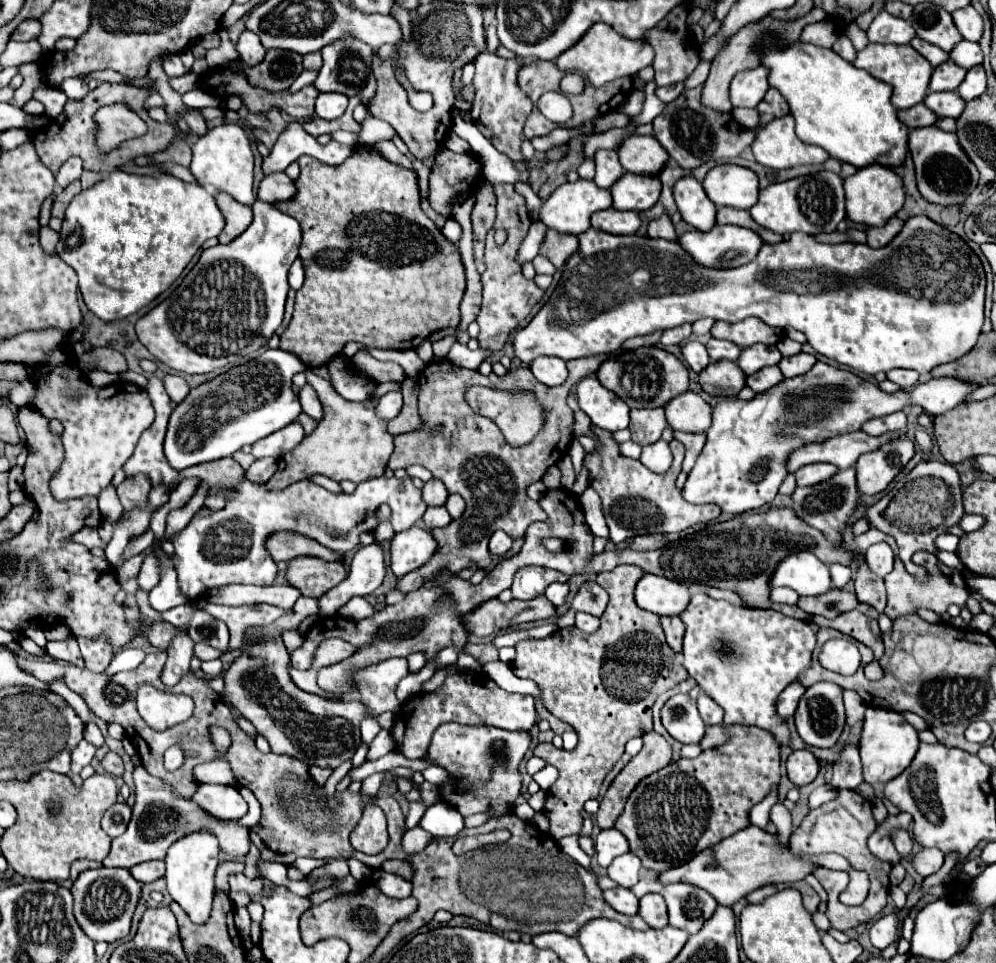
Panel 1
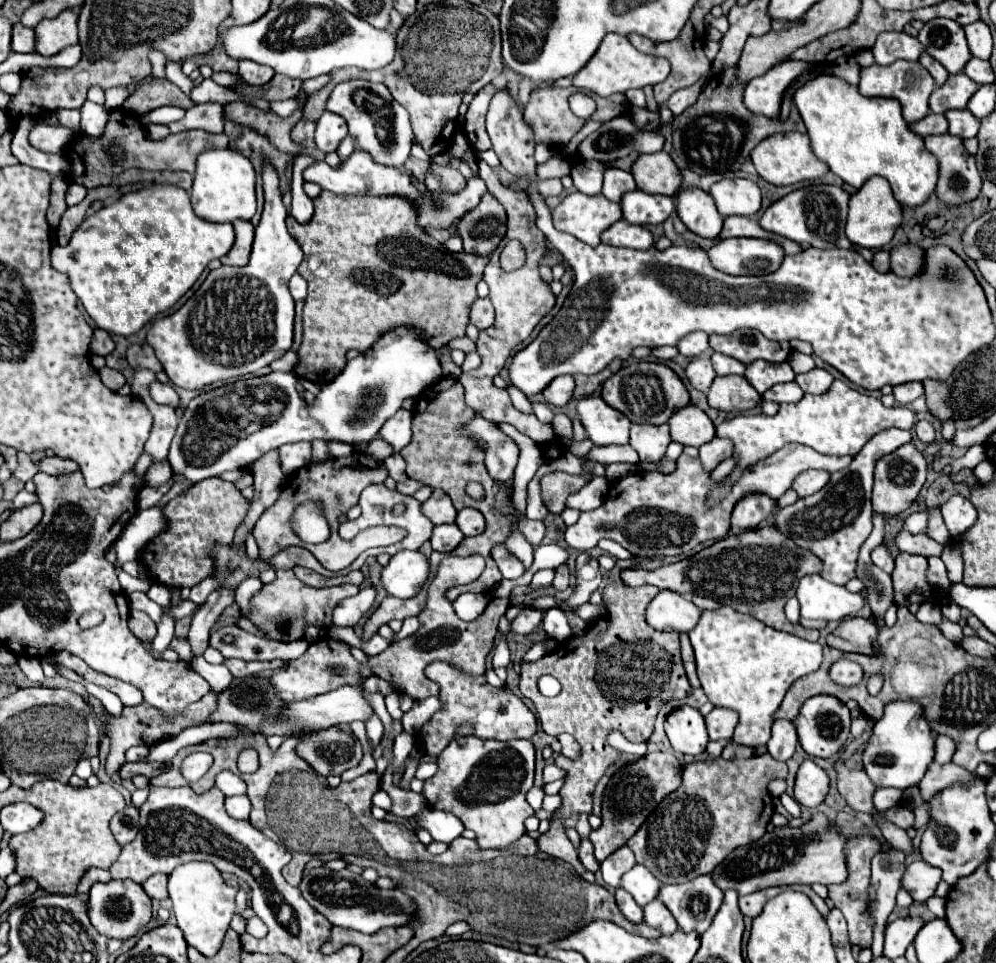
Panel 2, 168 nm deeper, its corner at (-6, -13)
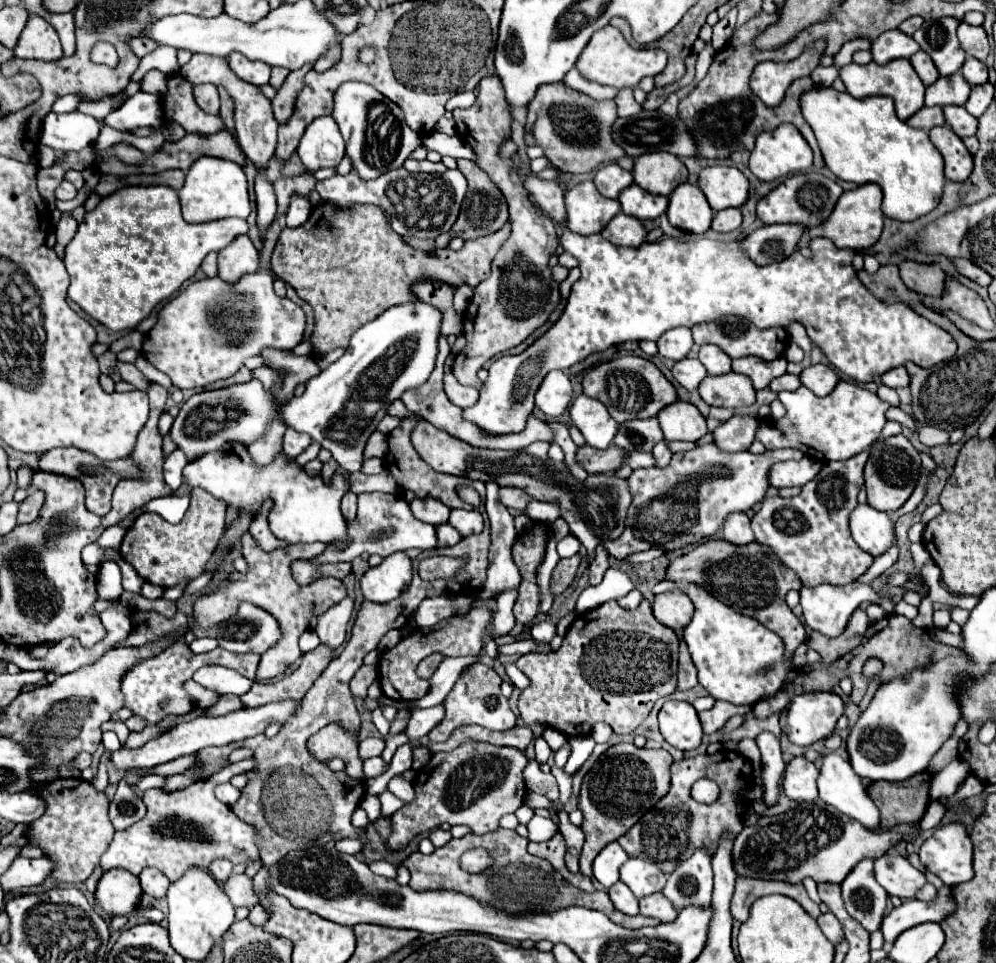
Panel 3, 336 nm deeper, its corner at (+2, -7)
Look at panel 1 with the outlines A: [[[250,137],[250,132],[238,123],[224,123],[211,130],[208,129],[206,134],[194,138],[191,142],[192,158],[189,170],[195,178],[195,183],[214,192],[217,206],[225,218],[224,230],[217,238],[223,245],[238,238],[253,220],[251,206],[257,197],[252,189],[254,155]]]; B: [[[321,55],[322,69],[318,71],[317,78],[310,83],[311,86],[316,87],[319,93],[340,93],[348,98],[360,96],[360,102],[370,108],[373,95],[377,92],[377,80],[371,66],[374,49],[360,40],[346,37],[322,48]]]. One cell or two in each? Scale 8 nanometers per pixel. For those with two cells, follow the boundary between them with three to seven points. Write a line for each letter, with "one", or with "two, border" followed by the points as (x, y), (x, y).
A: two, border (214, 193), (227, 193), (237, 201), (250, 207)
B: one

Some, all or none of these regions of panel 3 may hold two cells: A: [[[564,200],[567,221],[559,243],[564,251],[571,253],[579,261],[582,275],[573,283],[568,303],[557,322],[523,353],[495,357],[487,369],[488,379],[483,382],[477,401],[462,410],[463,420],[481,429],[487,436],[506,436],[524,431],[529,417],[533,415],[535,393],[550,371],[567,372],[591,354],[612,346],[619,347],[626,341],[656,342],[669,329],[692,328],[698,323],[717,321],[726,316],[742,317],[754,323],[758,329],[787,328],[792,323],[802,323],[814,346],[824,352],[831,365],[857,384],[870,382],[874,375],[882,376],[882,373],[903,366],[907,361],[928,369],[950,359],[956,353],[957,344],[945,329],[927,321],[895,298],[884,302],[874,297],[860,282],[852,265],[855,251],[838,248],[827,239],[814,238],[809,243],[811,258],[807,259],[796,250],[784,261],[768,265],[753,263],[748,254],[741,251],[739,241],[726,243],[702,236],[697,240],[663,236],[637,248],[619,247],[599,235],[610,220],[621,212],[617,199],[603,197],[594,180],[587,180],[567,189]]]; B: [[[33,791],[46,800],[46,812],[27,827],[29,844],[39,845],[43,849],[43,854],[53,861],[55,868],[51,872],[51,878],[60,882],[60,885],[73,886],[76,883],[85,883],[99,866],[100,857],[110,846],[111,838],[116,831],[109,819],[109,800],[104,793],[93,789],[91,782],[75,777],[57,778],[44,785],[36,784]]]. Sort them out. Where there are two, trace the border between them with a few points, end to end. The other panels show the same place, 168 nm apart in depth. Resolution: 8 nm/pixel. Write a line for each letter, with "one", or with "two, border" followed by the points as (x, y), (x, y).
A: two, border (565, 228), (569, 228), (579, 234), (598, 234)
B: one

